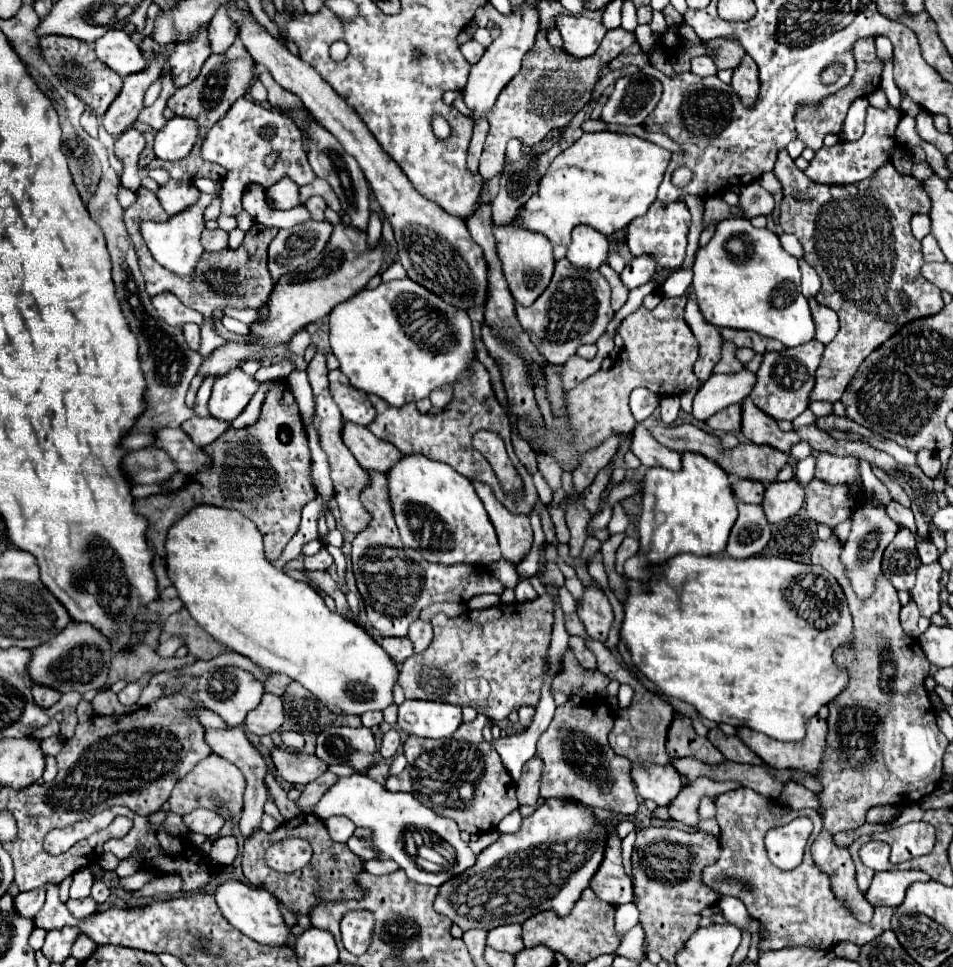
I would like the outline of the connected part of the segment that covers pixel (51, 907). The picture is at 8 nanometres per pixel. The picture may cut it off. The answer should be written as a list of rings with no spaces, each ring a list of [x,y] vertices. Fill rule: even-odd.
[[[48,896],[48,900],[46,900],[46,906],[34,916],[34,926],[36,926],[36,928],[42,928],[42,930],[62,928],[62,926],[66,926],[66,924],[68,924],[68,926],[74,926],[74,924],[78,924],[78,922],[80,922],[80,920],[76,920],[62,902],[52,900],[50,896]]]

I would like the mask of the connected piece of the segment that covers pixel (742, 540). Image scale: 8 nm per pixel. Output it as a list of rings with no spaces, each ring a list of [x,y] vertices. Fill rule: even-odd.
[[[738,504],[738,520],[732,526],[728,540],[728,556],[748,558],[758,554],[770,540],[770,524],[764,516],[762,506]]]

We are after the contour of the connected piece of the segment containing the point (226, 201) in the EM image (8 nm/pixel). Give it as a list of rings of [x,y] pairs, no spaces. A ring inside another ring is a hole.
[[[238,98],[238,102],[232,104],[224,120],[212,126],[212,130],[200,144],[200,156],[206,162],[218,164],[228,170],[228,178],[222,182],[220,196],[222,212],[230,216],[237,216],[243,210],[240,196],[244,192],[244,186],[248,184],[260,184],[264,188],[270,188],[284,176],[288,176],[298,186],[306,186],[316,180],[316,174],[308,166],[308,158],[302,150],[302,134],[296,124],[282,112],[264,110],[260,104],[248,98]],[[272,152],[280,152],[280,160],[272,170],[268,170],[262,162]]]

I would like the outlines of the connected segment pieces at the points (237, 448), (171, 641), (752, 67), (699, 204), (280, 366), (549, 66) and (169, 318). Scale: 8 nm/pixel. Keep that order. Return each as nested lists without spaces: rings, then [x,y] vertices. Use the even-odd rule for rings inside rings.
[[[278,382],[266,392],[262,414],[256,424],[242,430],[230,428],[222,438],[218,438],[204,450],[212,454],[214,464],[208,470],[190,476],[184,488],[172,494],[136,500],[136,510],[150,522],[148,544],[156,552],[164,550],[170,526],[192,508],[200,504],[210,504],[238,510],[248,520],[252,520],[264,538],[266,558],[270,562],[276,560],[282,554],[284,546],[290,542],[290,538],[298,532],[302,508],[316,498],[316,488],[310,478],[312,458],[308,448],[308,436],[298,412],[298,404],[288,384]],[[282,426],[288,426],[292,430],[292,440],[288,444],[282,444],[278,440],[278,432]]]
[[[170,636],[170,638],[166,638],[162,644],[160,644],[160,648],[158,648],[158,654],[162,656],[162,658],[168,658],[168,656],[174,656],[174,652],[180,648],[184,644],[184,640],[180,638],[180,636]]]
[[[746,54],[742,64],[734,70],[734,76],[732,76],[732,88],[736,90],[736,94],[744,102],[744,106],[752,106],[752,102],[756,102],[756,94],[760,90],[758,82],[760,80],[758,80],[756,62]]]
[[[686,196],[684,198],[690,214],[692,214],[692,226],[690,226],[690,232],[688,232],[688,252],[686,252],[686,260],[684,260],[684,268],[686,266],[692,266],[695,259],[696,250],[698,250],[698,238],[700,238],[700,232],[704,230],[702,226],[702,216],[704,216],[704,200],[700,196]]]
[[[282,358],[280,362],[274,362],[270,366],[264,366],[256,372],[256,380],[258,382],[268,382],[272,378],[278,378],[278,376],[288,376],[292,370],[296,368],[296,364],[290,360],[290,358]]]
[[[616,28],[606,32],[602,46],[600,46],[600,64],[586,64],[584,60],[584,76],[576,76],[580,72],[580,60],[568,56],[566,52],[550,46],[546,38],[546,30],[540,30],[536,36],[534,48],[524,56],[520,72],[506,84],[506,88],[500,92],[494,108],[488,112],[490,120],[490,132],[486,138],[486,146],[480,158],[480,174],[484,180],[490,180],[492,176],[500,174],[500,166],[504,164],[504,150],[506,142],[510,138],[518,138],[524,146],[536,146],[542,138],[550,134],[550,130],[558,130],[570,124],[570,120],[580,112],[586,102],[592,96],[592,88],[596,80],[600,78],[602,66],[612,62],[616,56],[626,52],[634,40],[632,32],[626,32],[624,28]],[[572,58],[572,60],[570,60]],[[554,74],[572,74],[572,76],[554,76]]]
[[[162,292],[162,294],[156,294],[152,298],[152,304],[154,308],[158,310],[158,314],[170,324],[170,326],[182,326],[186,322],[198,322],[202,324],[202,314],[198,314],[196,310],[192,308],[186,308],[174,294],[168,294],[168,292]]]

